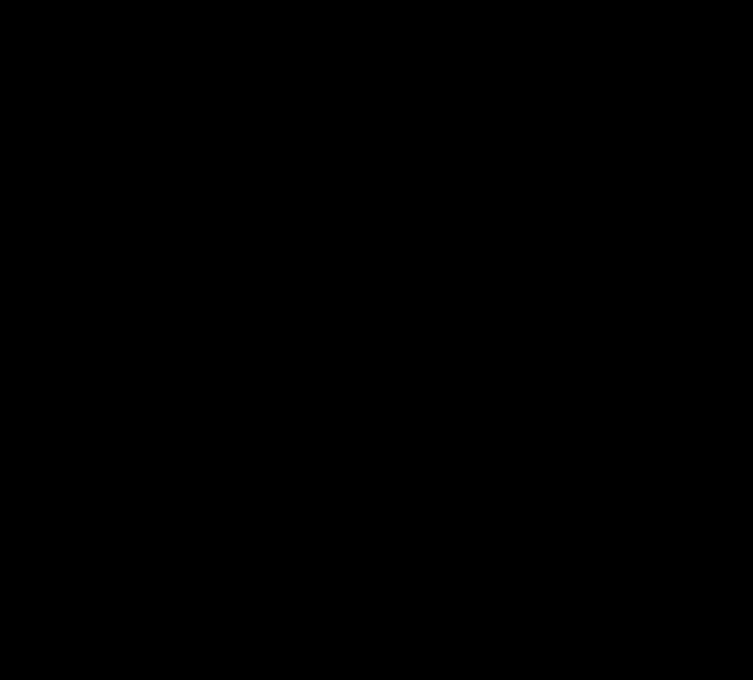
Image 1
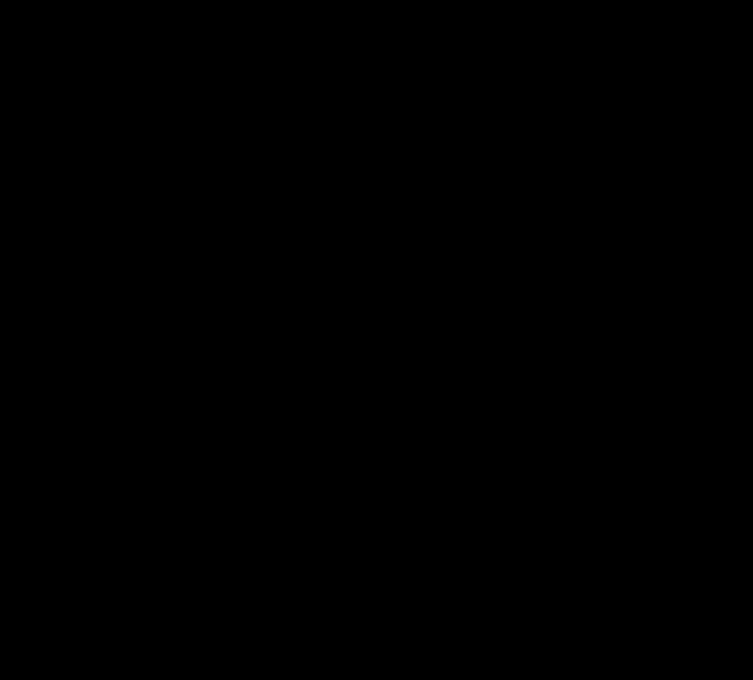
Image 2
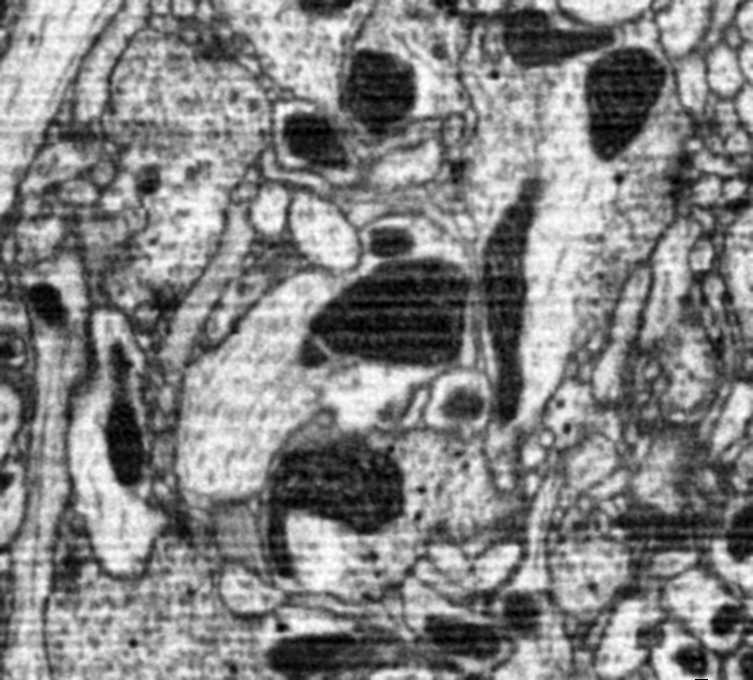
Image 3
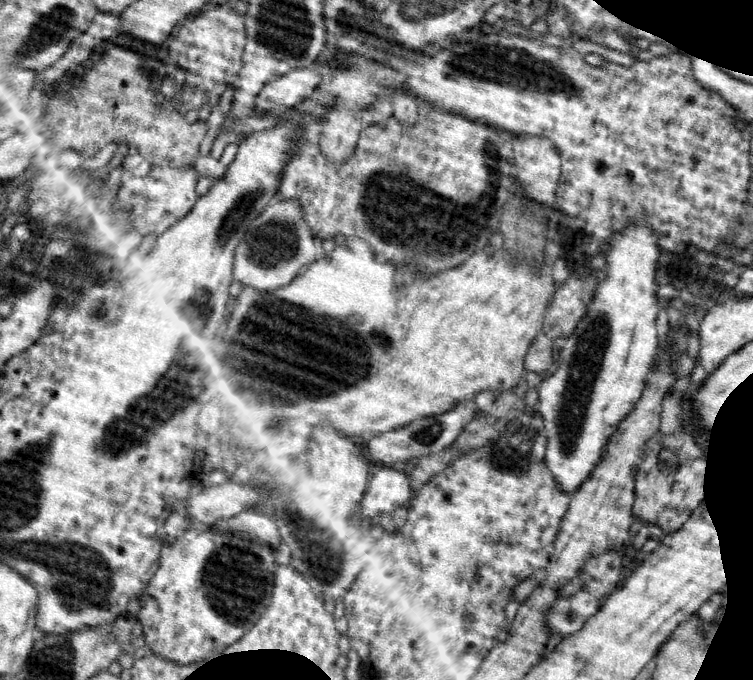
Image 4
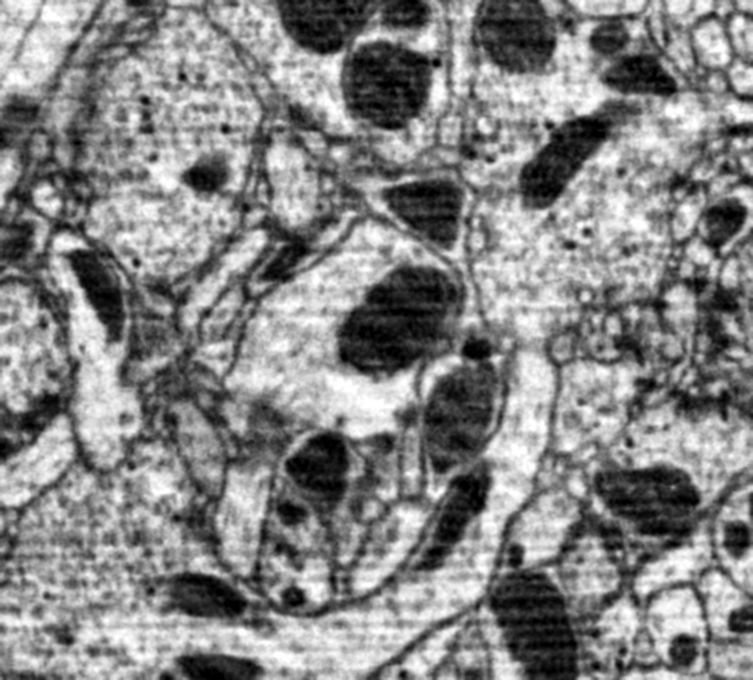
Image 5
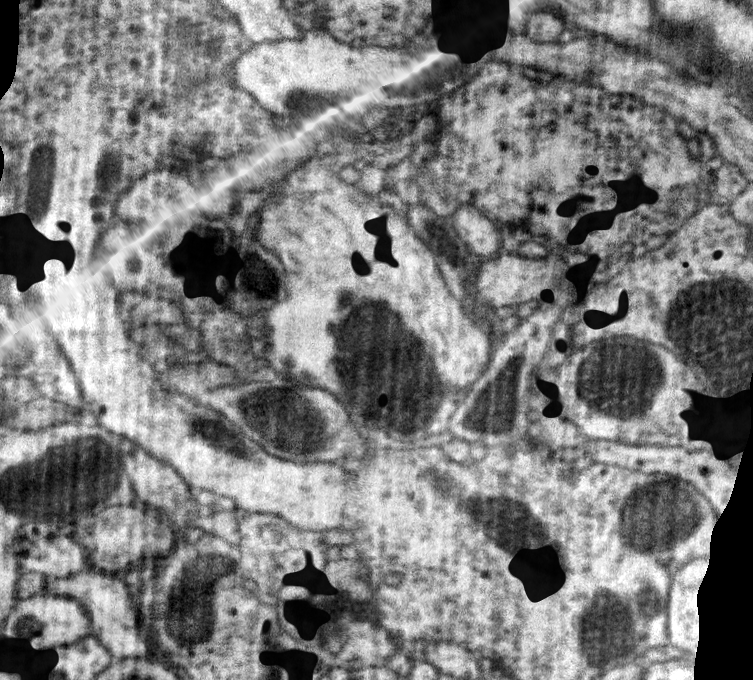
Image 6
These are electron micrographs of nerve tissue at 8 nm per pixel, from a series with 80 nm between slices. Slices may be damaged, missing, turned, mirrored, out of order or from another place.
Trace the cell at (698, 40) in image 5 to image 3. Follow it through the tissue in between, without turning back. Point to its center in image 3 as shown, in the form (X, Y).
(725, 78)

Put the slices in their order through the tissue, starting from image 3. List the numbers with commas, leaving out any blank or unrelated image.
3, 4, 6, 5

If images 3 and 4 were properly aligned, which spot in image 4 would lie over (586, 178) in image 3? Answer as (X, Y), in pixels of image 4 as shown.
(77, 423)

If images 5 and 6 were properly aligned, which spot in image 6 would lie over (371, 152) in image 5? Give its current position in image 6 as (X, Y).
(554, 358)

